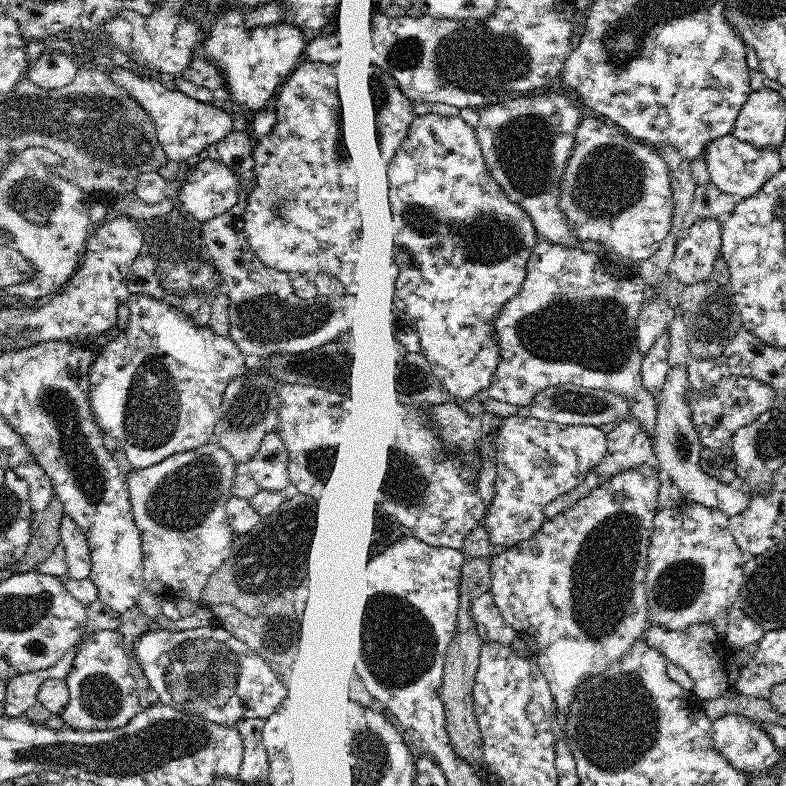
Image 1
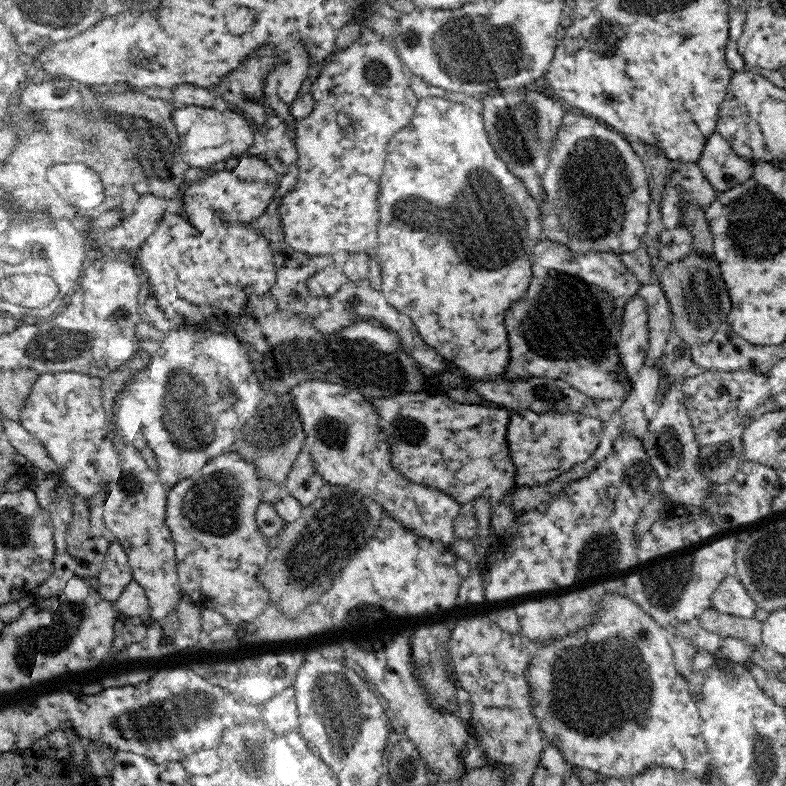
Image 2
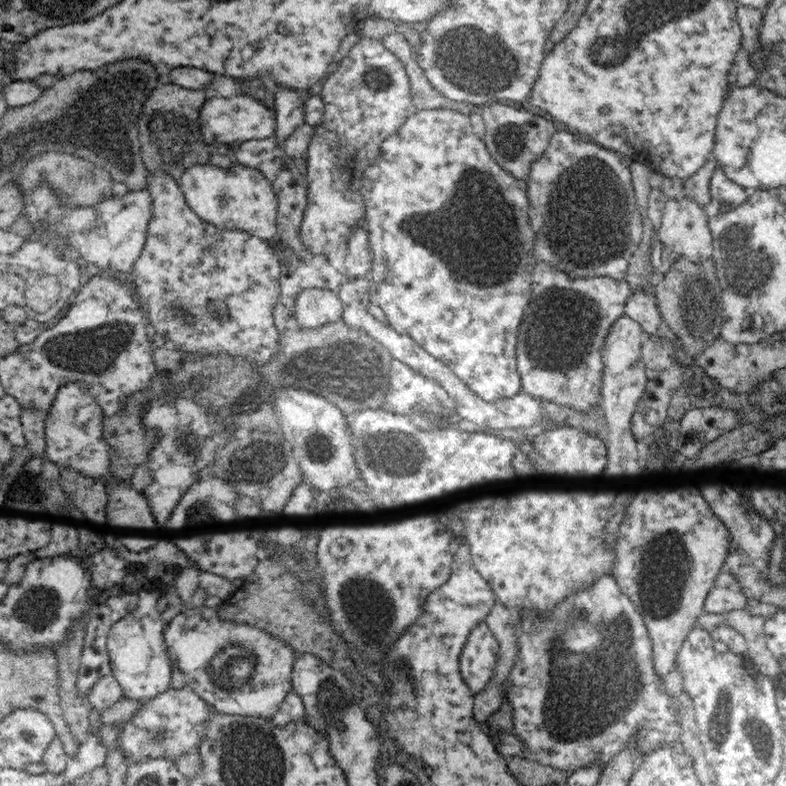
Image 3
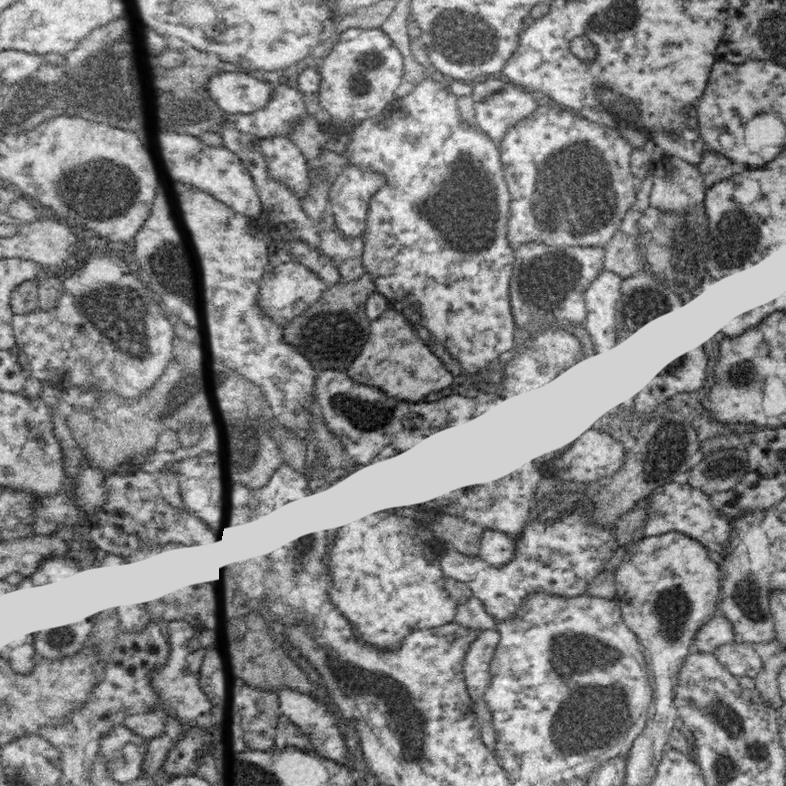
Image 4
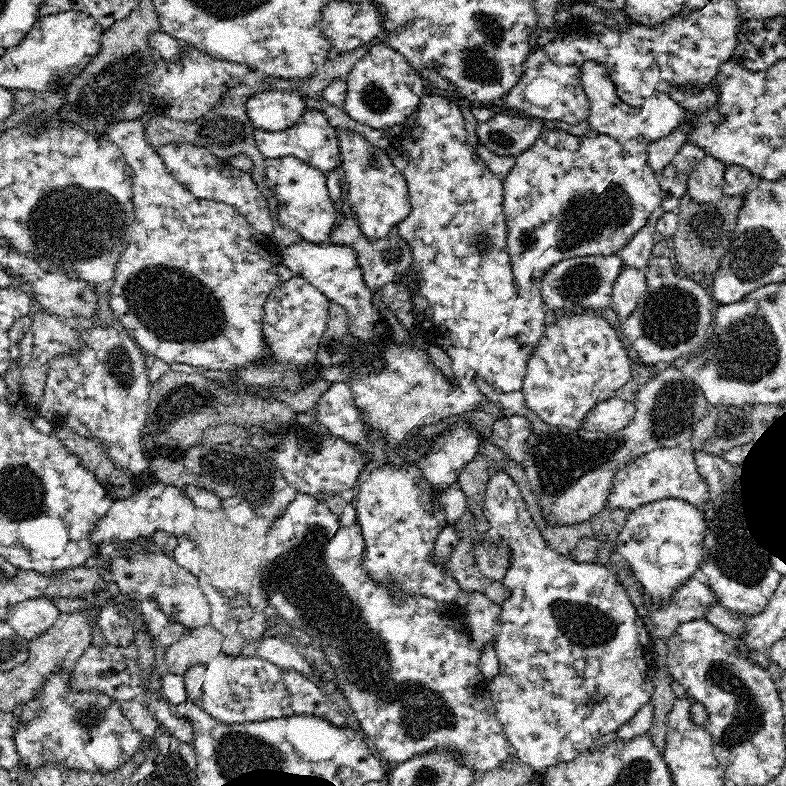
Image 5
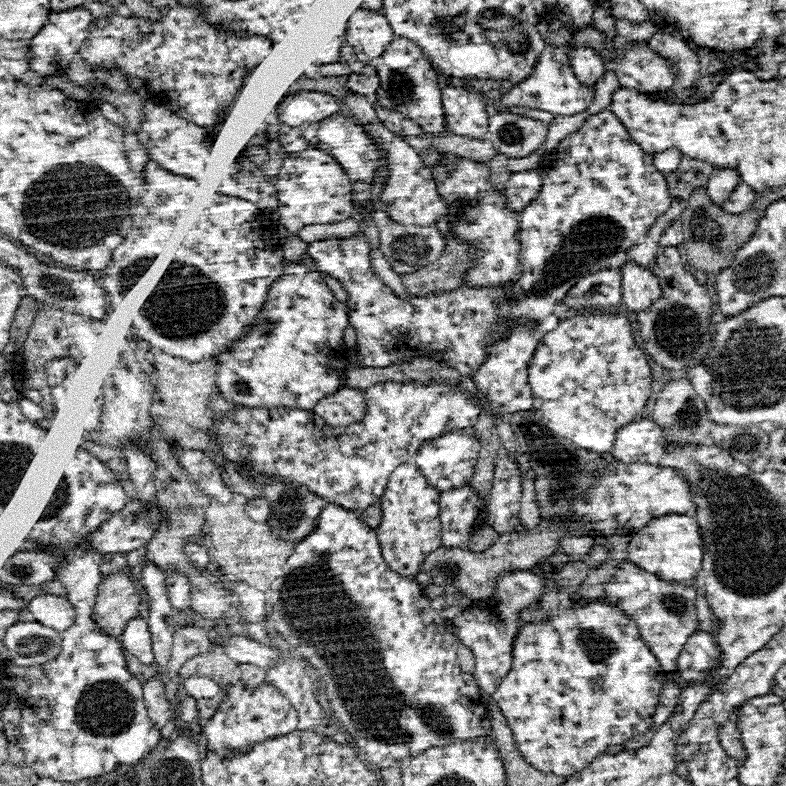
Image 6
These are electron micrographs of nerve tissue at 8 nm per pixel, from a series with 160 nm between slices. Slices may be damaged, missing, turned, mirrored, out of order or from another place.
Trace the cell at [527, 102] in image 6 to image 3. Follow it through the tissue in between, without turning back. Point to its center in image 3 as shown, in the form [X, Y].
[645, 73]

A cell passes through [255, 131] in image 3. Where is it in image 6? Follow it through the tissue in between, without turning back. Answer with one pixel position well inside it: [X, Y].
[303, 108]

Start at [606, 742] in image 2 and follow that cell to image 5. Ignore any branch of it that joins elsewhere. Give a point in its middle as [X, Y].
[559, 610]

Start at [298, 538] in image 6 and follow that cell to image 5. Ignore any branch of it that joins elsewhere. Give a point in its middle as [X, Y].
[256, 477]

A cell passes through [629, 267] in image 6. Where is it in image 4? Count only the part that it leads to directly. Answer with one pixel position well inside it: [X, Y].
[602, 298]

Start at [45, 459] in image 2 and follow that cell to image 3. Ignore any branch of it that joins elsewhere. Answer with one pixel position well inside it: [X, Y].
[6, 416]

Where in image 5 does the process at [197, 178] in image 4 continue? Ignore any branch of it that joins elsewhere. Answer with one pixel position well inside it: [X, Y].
[209, 178]

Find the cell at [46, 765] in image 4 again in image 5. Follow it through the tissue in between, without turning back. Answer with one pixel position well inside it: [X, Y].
[0, 737]

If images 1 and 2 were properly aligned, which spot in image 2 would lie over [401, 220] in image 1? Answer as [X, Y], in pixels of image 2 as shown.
[396, 214]

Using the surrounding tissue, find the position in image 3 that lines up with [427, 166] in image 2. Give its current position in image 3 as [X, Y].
[421, 180]

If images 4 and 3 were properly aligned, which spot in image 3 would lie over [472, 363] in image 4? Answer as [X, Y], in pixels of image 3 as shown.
[494, 408]

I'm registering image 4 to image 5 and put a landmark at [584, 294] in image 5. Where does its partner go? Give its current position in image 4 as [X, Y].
[561, 283]

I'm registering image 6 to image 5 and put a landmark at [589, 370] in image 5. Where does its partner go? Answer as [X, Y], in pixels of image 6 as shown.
[596, 387]

